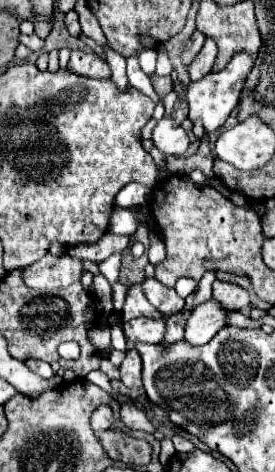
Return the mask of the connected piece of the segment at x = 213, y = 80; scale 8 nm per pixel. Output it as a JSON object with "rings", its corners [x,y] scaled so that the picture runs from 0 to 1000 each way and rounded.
{"rings":[[[865,112],[844,121],[844,129],[822,138],[822,146],[807,146],[793,155],[756,155],[727,172],[698,176],[684,184],[684,231],[691,231],[684,252],[698,261],[727,256],[756,286],[785,282],[822,261],[822,252],[851,235],[851,227],[865,222],[865,210],[873,210],[873,197],[880,197],[880,184],[887,184],[887,172],[895,172],[909,146],[916,146],[916,121],[902,112]]]}

